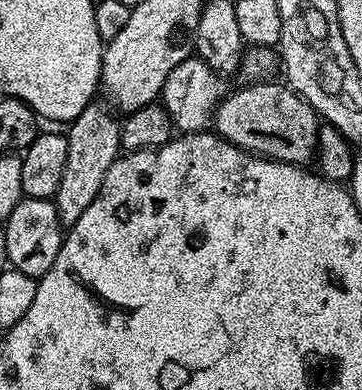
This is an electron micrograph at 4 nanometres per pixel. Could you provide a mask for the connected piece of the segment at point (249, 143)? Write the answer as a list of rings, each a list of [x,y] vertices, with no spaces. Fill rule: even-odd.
[[[252,81],[241,91],[225,94],[216,105],[214,131],[238,149],[261,159],[308,165],[316,154],[316,134],[321,120],[312,106],[291,87],[269,81]]]

